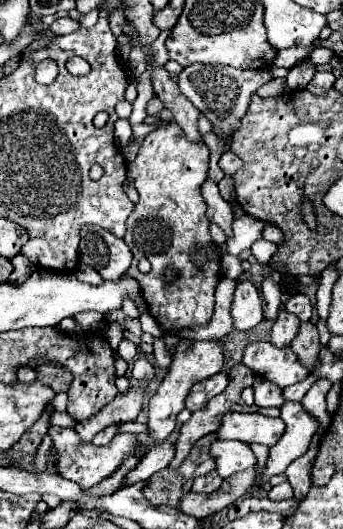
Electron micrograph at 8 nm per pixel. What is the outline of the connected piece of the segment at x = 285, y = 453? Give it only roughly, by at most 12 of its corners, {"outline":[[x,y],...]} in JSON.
{"outline":[[285,403],[287,427],[269,449],[263,483],[307,451],[317,429],[301,403]]}

